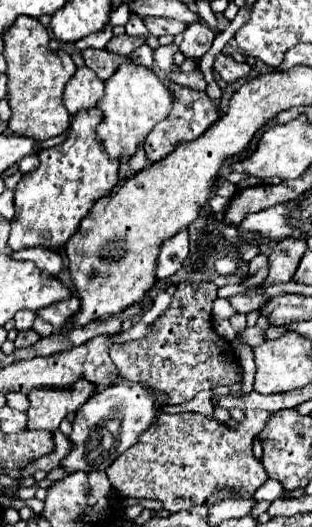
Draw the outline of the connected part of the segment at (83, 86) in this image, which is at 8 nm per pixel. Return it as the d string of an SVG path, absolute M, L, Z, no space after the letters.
M79 67L77 73L69 79L65 87L65 107L71 115L77 115L81 109L91 109L103 99L105 89L103 81L89 67Z

